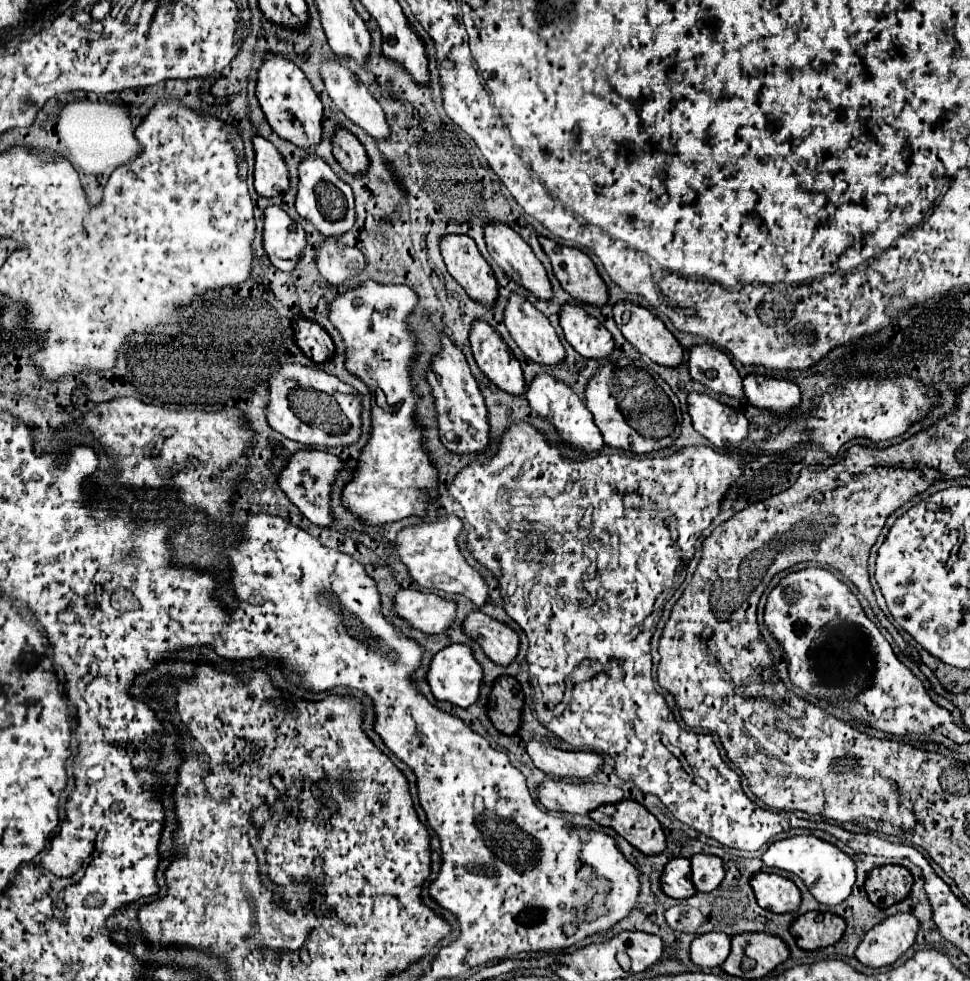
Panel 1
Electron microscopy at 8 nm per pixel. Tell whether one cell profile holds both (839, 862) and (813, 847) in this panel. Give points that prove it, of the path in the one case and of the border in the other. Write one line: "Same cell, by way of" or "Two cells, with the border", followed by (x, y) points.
Same cell, by way of (826, 860)

